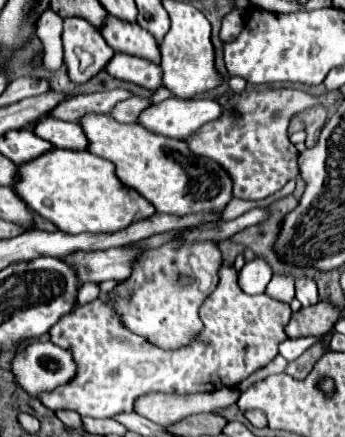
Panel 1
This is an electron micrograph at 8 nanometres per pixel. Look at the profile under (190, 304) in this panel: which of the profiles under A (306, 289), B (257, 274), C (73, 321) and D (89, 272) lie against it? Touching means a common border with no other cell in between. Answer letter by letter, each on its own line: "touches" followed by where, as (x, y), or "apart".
A: apart
B: apart
C: touches (156, 343)
D: touches (131, 266)

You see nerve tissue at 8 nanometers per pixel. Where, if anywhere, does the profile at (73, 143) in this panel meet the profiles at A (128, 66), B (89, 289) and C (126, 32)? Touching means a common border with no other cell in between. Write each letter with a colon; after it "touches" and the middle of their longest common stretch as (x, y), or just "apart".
A: apart
B: apart
C: apart

